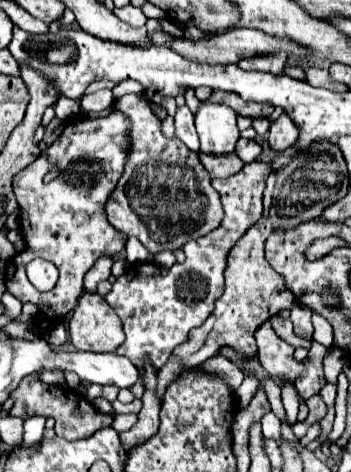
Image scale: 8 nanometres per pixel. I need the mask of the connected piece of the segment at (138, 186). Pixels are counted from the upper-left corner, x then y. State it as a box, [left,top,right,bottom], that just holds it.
[106,95,222,257]

